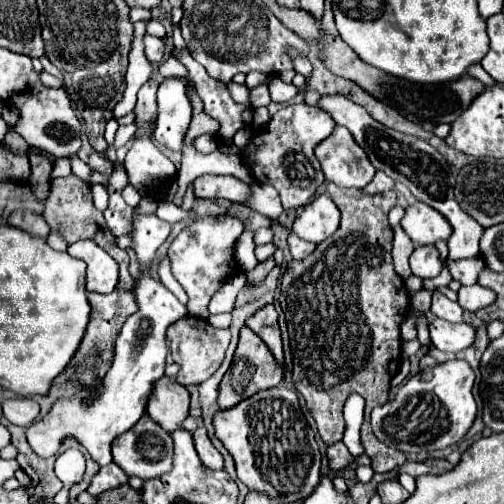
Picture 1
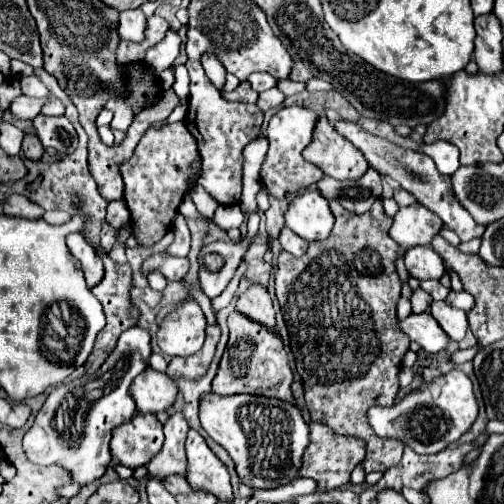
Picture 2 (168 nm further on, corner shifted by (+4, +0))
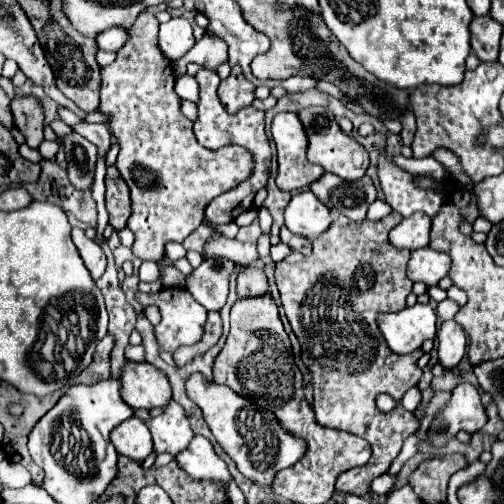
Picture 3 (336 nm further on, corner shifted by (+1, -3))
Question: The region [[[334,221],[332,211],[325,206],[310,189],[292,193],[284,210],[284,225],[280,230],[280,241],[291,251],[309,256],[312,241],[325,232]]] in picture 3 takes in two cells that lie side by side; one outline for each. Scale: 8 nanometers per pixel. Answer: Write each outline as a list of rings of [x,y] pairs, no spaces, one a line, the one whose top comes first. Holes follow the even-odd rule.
[[[310,189],[292,193],[284,210],[284,225],[310,241],[325,232],[334,221],[332,211]]]
[[[283,225],[280,230],[280,241],[287,244],[287,247],[290,248],[291,251],[297,251],[307,256],[312,253],[312,241],[305,238],[305,236],[294,234],[285,225]]]

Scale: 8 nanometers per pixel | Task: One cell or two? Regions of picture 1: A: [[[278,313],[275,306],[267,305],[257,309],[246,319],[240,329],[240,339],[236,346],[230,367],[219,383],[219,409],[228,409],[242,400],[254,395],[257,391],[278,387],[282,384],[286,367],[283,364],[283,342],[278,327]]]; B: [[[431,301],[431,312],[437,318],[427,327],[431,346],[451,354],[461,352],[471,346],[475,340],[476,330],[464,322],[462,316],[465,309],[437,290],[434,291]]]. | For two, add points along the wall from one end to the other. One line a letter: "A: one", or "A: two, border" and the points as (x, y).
A: two, border (245, 323), (266, 345), (274, 358), (282, 364)
B: two, border (437, 318), (451, 322), (463, 322)

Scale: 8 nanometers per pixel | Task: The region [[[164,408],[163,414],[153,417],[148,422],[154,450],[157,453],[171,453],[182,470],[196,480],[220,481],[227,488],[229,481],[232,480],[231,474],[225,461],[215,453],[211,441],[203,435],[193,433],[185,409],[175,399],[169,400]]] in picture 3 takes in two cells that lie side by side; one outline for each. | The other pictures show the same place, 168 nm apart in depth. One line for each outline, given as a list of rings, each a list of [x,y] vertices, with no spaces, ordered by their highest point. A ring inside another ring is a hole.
[[[175,399],[169,400],[164,406],[163,414],[148,422],[153,439],[154,450],[157,453],[177,453],[185,450],[193,438],[193,431],[183,406]]]
[[[194,434],[185,450],[177,453],[175,461],[196,480],[216,480],[228,487],[232,480],[225,461],[216,453],[208,438]]]

